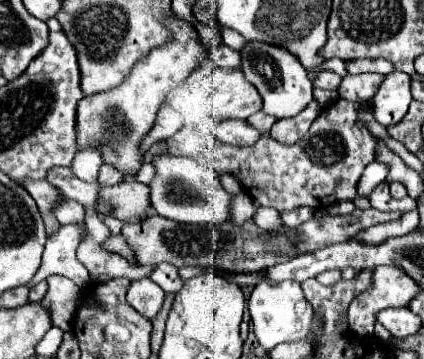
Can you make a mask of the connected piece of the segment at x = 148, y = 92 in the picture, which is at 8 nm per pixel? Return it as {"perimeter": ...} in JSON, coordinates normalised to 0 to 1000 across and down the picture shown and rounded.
{"perimeter":[[[394,50],[389,72],[408,89],[408,117],[361,134],[342,167],[328,167],[295,228],[252,256],[200,267],[182,290],[182,418],[233,412],[248,457],[300,490],[318,490],[337,457],[333,396],[356,368],[370,334],[375,295],[389,262],[422,240],[479,173],[483,139],[460,78],[432,50]]]}

